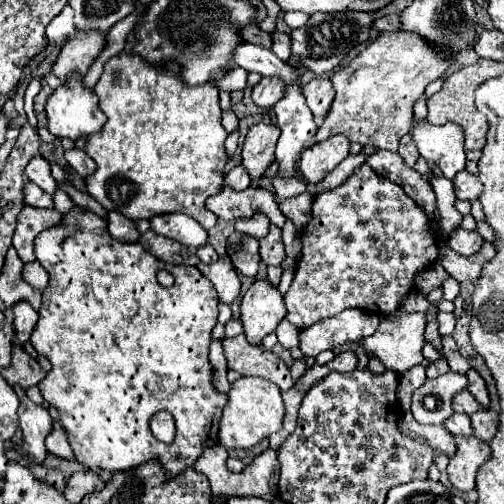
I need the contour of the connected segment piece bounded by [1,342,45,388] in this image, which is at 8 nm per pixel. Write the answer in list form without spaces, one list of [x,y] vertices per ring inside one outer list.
[[[13,342],[11,350],[11,364],[1,368],[1,376],[11,384],[11,386],[35,386],[45,378],[45,370],[39,366],[35,358],[29,356],[29,352]]]

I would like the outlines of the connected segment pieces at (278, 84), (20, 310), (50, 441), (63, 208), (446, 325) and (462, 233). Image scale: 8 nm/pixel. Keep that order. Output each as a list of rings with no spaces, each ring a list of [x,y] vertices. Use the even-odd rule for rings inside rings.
[[[263,78],[253,88],[253,102],[261,108],[271,108],[275,102],[279,102],[285,94],[285,84],[279,78]]]
[[[25,302],[15,304],[13,312],[15,312],[15,322],[13,322],[15,324],[15,340],[25,346],[29,342],[29,338],[31,338],[31,332],[35,328],[39,316],[31,308],[31,304],[25,304]]]
[[[59,422],[53,424],[53,430],[51,434],[47,436],[47,450],[55,456],[61,456],[61,458],[71,458],[73,456],[73,450],[69,446],[69,440],[65,436],[65,428],[61,428]]]
[[[57,190],[57,192],[53,194],[53,208],[59,210],[61,214],[63,214],[63,212],[69,212],[69,210],[73,208],[73,200],[71,200],[63,190]]]
[[[439,312],[439,314],[435,316],[435,320],[437,320],[437,324],[439,324],[439,334],[441,334],[441,336],[453,332],[453,328],[455,328],[455,318],[453,318],[453,314]]]
[[[463,228],[453,230],[449,234],[449,240],[447,240],[449,248],[455,250],[455,252],[459,252],[459,254],[463,254],[463,256],[475,254],[481,248],[481,242],[483,242],[483,238],[475,230],[469,232],[469,230],[463,230]]]

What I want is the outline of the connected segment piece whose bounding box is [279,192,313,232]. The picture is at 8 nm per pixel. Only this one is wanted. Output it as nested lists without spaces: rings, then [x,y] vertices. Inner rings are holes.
[[[299,194],[295,198],[287,198],[285,202],[281,202],[281,212],[293,222],[295,230],[301,232],[305,228],[305,224],[311,220],[311,194]]]

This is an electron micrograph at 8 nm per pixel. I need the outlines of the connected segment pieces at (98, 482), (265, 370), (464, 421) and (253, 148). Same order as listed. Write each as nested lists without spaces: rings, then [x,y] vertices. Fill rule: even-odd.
[[[81,470],[81,472],[75,472],[67,478],[67,484],[65,484],[65,498],[69,502],[81,502],[81,498],[89,492],[95,492],[95,490],[101,490],[105,484],[103,480],[95,474],[95,472],[87,472],[87,470]]]
[[[243,334],[235,338],[223,338],[223,352],[227,358],[227,368],[239,372],[241,376],[259,376],[279,386],[281,392],[293,386],[293,378],[285,362],[261,346],[247,342]]]
[[[453,412],[453,416],[449,416],[449,420],[445,420],[443,424],[455,438],[459,436],[469,436],[471,434],[471,420],[469,416],[465,416],[463,412]]]
[[[255,124],[249,128],[241,156],[243,156],[243,166],[247,168],[253,182],[259,180],[265,174],[265,170],[273,164],[277,138],[279,138],[277,126]]]

